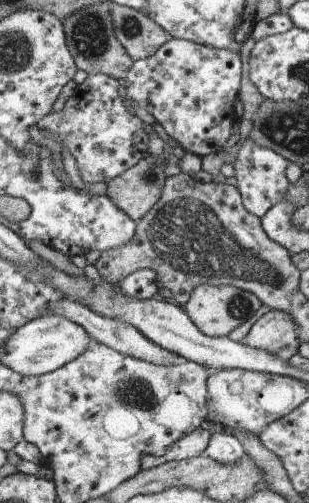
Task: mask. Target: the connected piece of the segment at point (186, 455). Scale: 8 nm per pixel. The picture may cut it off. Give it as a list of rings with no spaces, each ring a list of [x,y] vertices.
[[[198,428],[189,435],[185,435],[179,439],[177,443],[171,446],[171,449],[167,451],[165,455],[156,457],[143,457],[142,469],[153,469],[153,467],[159,467],[163,463],[169,463],[173,461],[181,461],[191,459],[201,454],[207,449],[210,443],[209,431]]]

